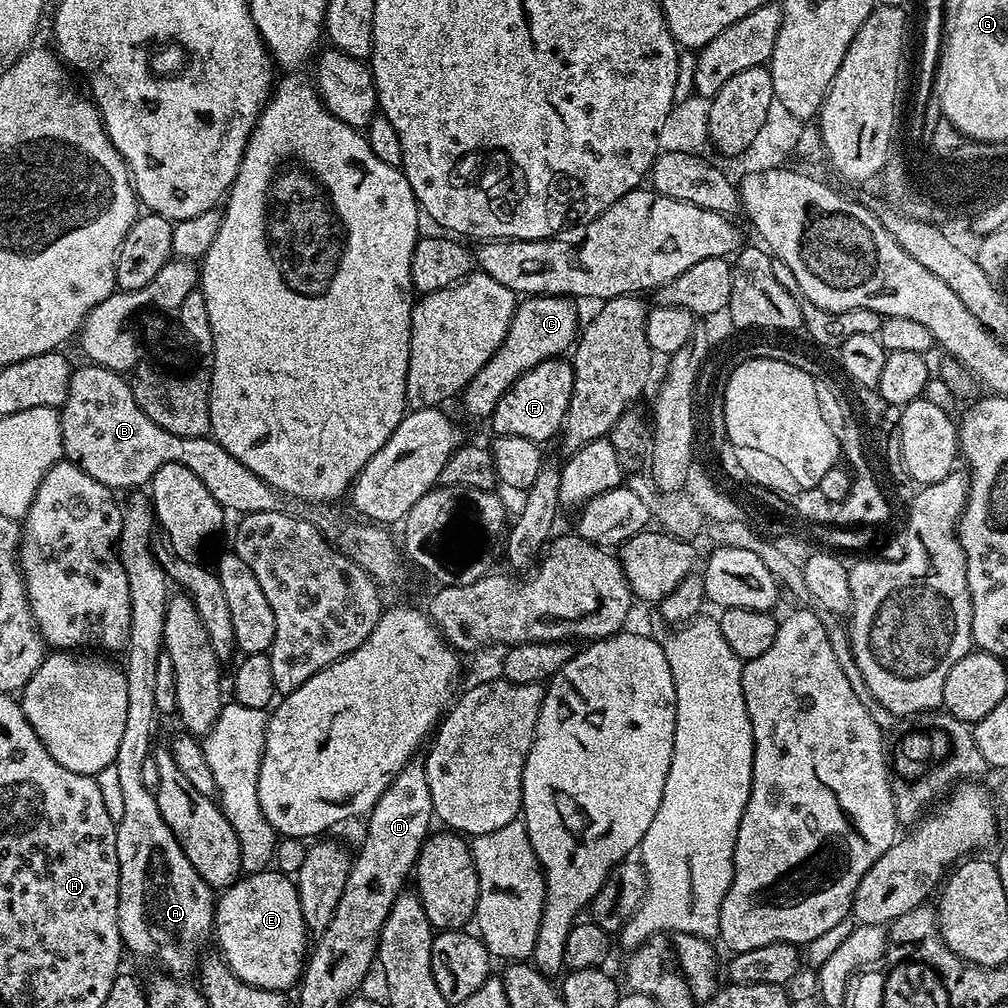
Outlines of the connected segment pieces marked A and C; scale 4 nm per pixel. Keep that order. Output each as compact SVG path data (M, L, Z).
M132 494L122 508L120 538L116 555L126 570L126 586L130 586L130 634L126 645L128 657L122 661L127 685L126 726L114 763L116 788L120 791L120 816L116 820L116 849L120 889L118 890L118 926L123 947L144 960L153 960L161 973L188 978L198 968L200 947L214 928L214 890L190 866L190 858L182 854L178 838L162 822L156 793L142 786L142 765L154 752L152 734L156 728L154 681L158 658L164 651L166 606L170 581L164 565L152 549L152 528L157 527L152 501L147 495Z
M530 296L517 303L510 330L506 330L506 338L502 338L502 346L498 346L490 362L486 362L464 388L462 401L466 415L491 417L494 406L498 406L502 394L510 390L516 379L538 366L538 362L563 357L575 345L578 323L576 308L572 304L575 303L567 296Z

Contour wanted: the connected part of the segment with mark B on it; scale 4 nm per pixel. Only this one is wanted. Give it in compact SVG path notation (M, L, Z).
M91 362L81 365L73 371L68 397L59 409L63 459L90 474L94 482L102 482L102 486L113 490L140 490L162 466L177 464L194 470L206 482L206 490L229 513L279 512L285 507L286 500L281 493L258 478L254 470L246 470L218 441L208 436L182 438L170 434L170 430L162 430L158 422L150 422L138 402L134 402L131 383L121 373Z

